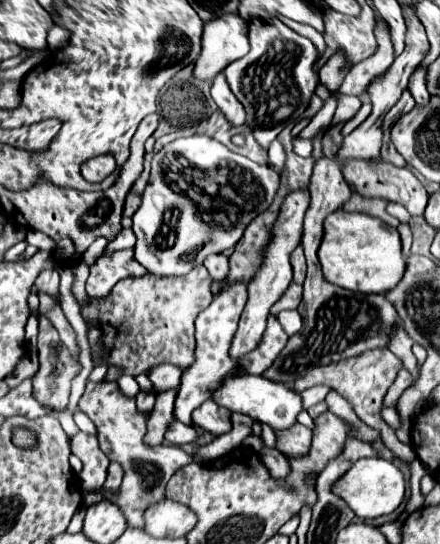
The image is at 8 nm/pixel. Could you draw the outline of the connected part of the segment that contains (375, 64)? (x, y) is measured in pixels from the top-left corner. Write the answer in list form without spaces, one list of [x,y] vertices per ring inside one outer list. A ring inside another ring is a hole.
[[[377,19],[377,29],[375,29],[375,35],[377,35],[377,43],[379,43],[379,49],[377,53],[371,57],[371,59],[365,59],[361,63],[357,63],[349,75],[345,77],[343,85],[339,87],[341,93],[349,93],[349,95],[357,95],[357,97],[363,97],[367,93],[367,87],[369,83],[385,73],[385,69],[389,69],[389,65],[393,63],[393,43],[391,43],[391,35],[389,35],[389,27],[387,23],[379,21]]]

